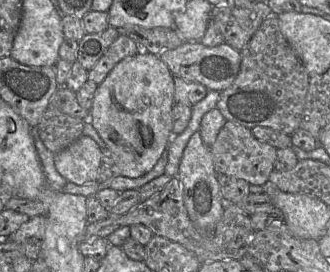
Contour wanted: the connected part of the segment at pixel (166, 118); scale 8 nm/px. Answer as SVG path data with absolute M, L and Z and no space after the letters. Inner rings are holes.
M146 50L126 57L98 85L89 121L114 154L120 175L138 178L153 169L172 139L174 76L159 54Z

